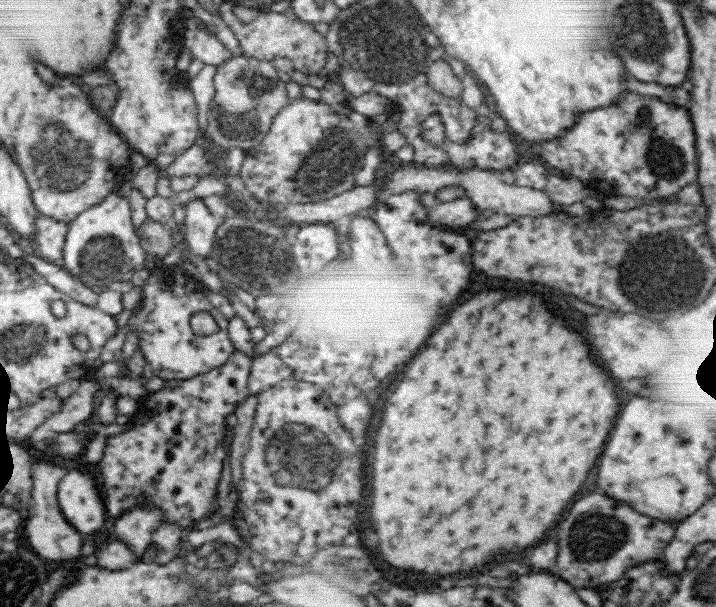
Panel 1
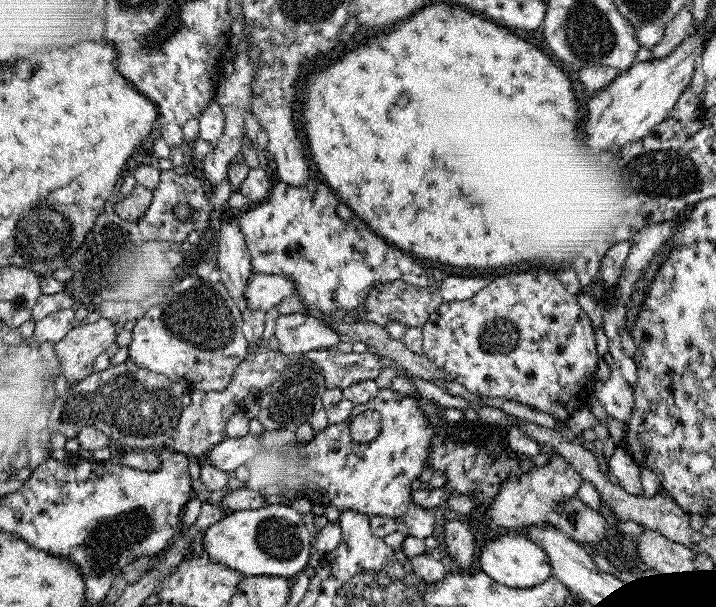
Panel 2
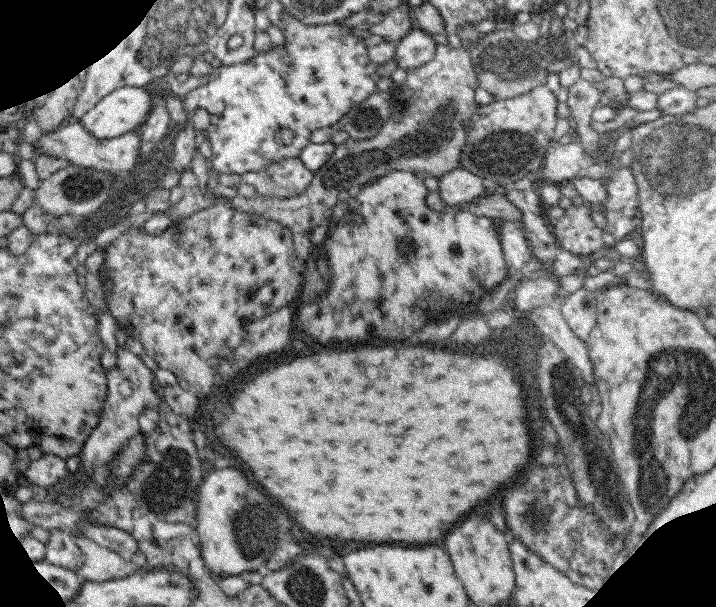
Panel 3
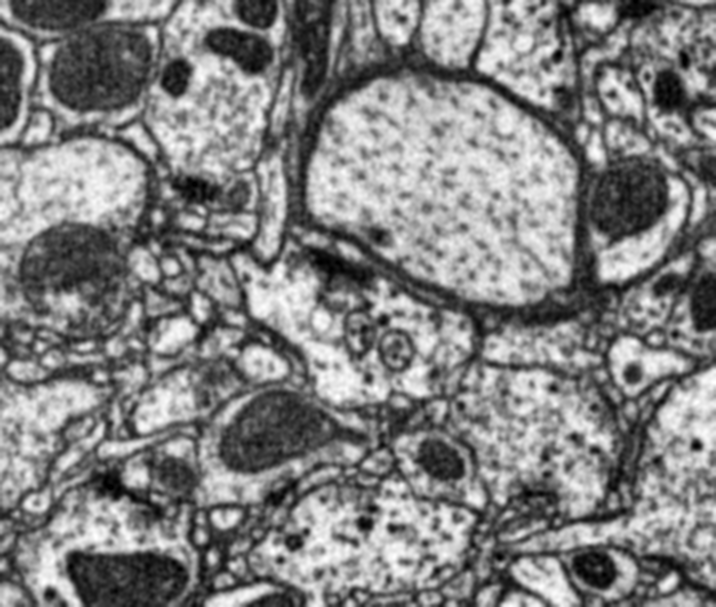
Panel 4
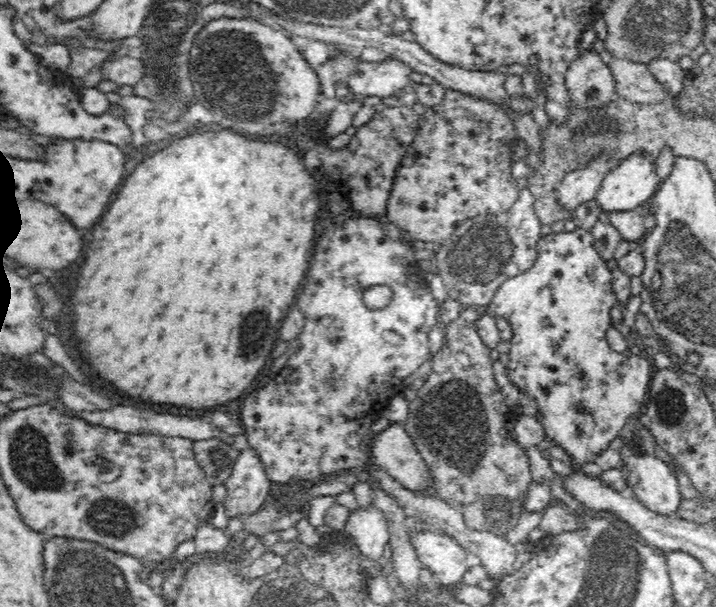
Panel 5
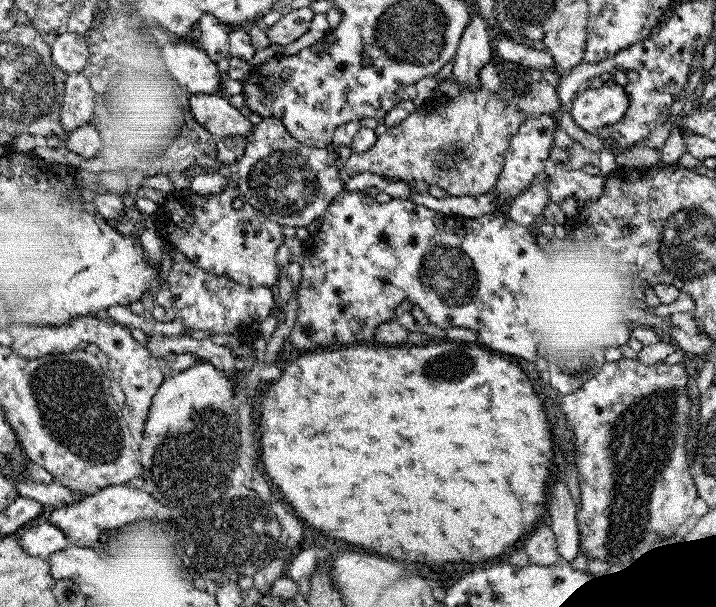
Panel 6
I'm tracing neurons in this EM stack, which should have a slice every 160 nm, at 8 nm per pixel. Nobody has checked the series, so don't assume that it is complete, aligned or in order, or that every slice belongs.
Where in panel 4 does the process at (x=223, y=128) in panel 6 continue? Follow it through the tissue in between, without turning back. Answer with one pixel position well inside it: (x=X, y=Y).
(x=543, y=575)

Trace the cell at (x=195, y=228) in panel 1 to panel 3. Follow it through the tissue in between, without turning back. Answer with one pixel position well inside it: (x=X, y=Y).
(x=416, y=50)

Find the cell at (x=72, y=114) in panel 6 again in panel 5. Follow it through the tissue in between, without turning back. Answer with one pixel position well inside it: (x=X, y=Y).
(x=632, y=80)

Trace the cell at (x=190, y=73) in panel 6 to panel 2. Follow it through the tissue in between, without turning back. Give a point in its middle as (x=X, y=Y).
(x=514, y=561)

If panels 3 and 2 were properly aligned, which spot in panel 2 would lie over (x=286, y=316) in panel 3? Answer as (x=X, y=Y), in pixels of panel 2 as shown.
(x=440, y=290)

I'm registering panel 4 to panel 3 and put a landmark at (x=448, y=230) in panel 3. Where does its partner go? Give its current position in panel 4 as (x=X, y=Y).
(x=316, y=326)

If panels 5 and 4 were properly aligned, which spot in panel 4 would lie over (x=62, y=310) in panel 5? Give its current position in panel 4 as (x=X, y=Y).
(x=379, y=38)

